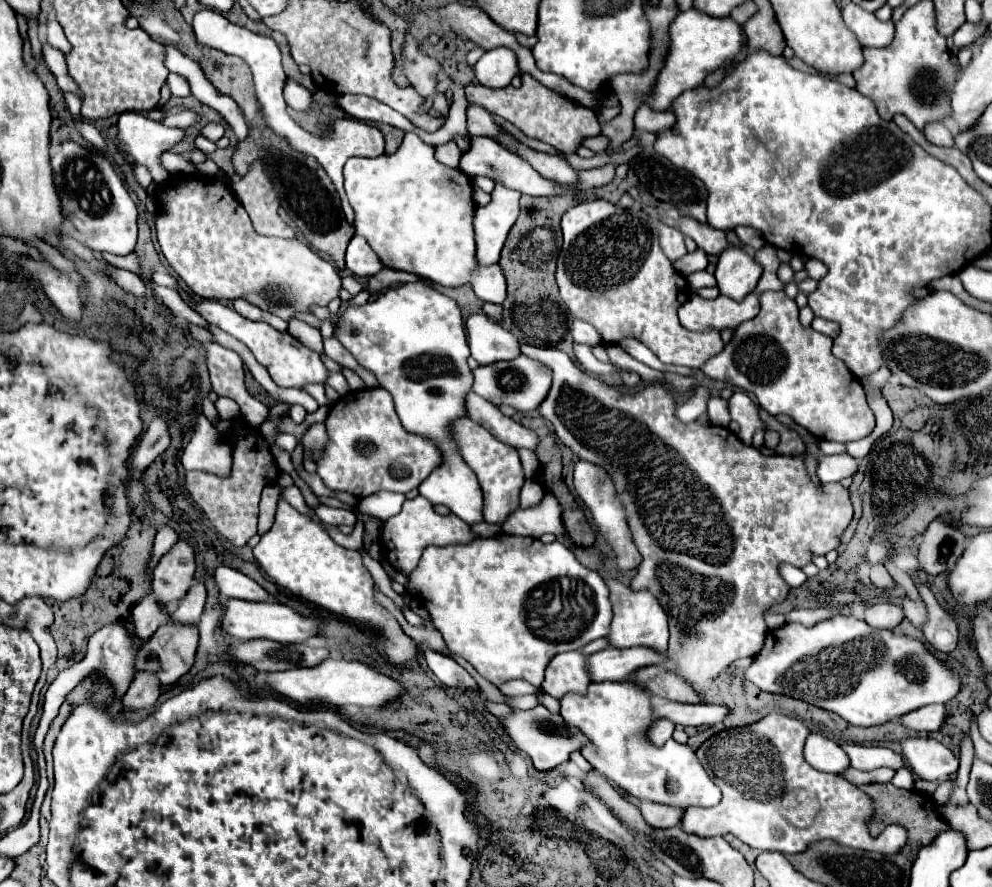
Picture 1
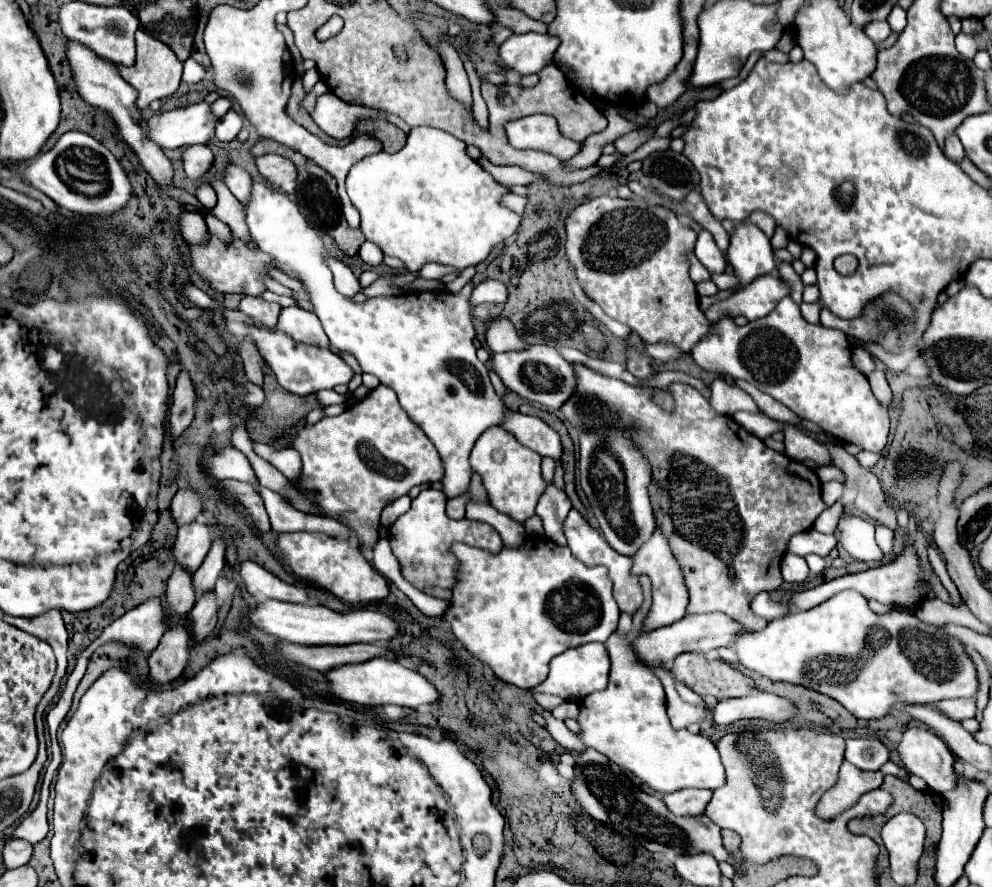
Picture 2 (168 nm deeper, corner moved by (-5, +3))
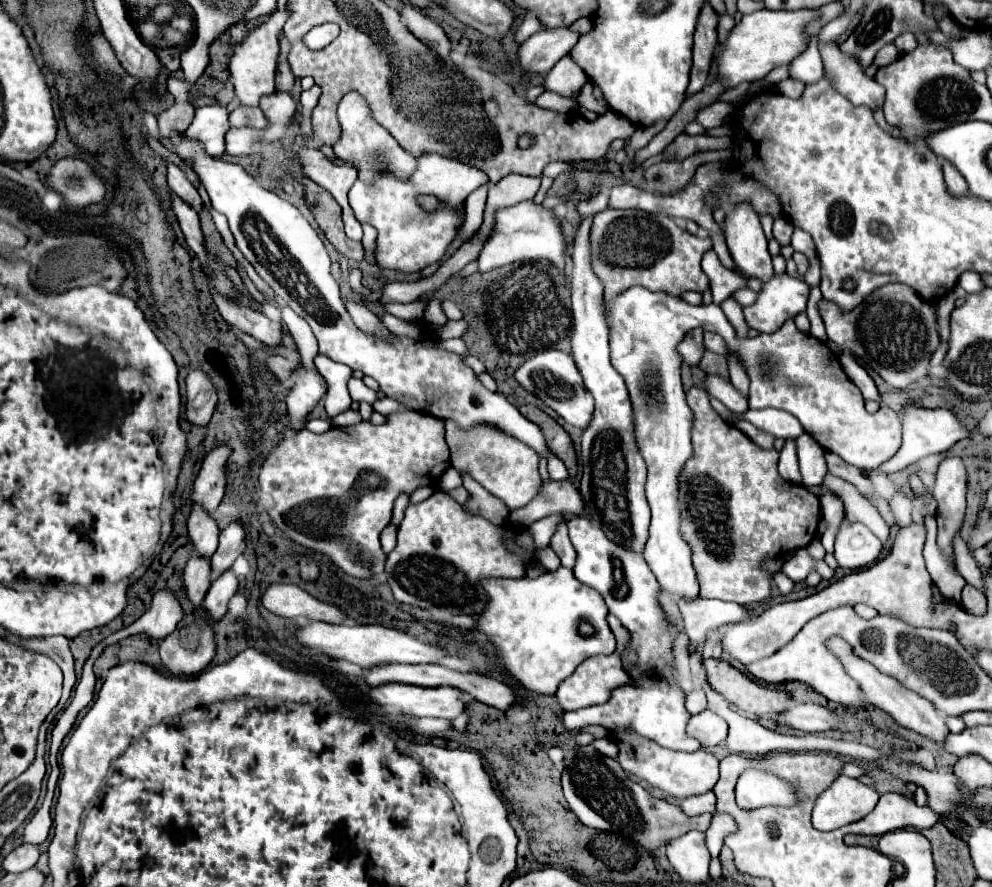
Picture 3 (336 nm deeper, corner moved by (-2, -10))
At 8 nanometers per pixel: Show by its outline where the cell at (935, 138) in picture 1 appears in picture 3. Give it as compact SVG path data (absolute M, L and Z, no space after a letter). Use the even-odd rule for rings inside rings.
M949 160L943 162L943 174L945 174L945 184L949 188L951 194L967 194L967 184L965 184L965 178L957 172L957 168L953 168L953 164Z

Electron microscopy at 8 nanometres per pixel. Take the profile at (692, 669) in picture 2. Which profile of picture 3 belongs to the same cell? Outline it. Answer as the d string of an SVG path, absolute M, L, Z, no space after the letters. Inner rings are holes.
M709 658L703 660L703 668L709 686L743 712L753 716L775 716L791 706L789 694L755 684L727 662Z

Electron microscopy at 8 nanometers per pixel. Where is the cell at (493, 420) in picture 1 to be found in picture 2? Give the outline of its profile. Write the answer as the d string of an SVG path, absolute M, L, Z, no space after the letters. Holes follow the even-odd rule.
M508 411L502 427L514 433L522 445L530 447L542 457L552 457L552 459L562 457L562 443L558 433L552 427L548 427L542 419L532 415L522 415L518 411Z

